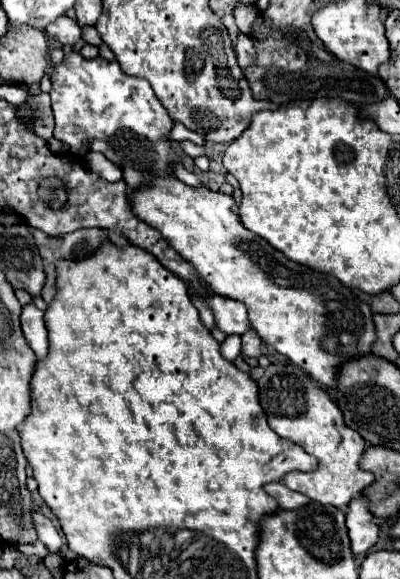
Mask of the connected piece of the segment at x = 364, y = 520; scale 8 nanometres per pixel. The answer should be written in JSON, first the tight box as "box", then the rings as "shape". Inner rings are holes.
{"box":[346,496,378,556],"shape":[[[358,496],[350,502],[346,512],[346,526],[350,536],[350,550],[354,556],[364,554],[378,542],[378,526],[366,508],[366,498]]]}

